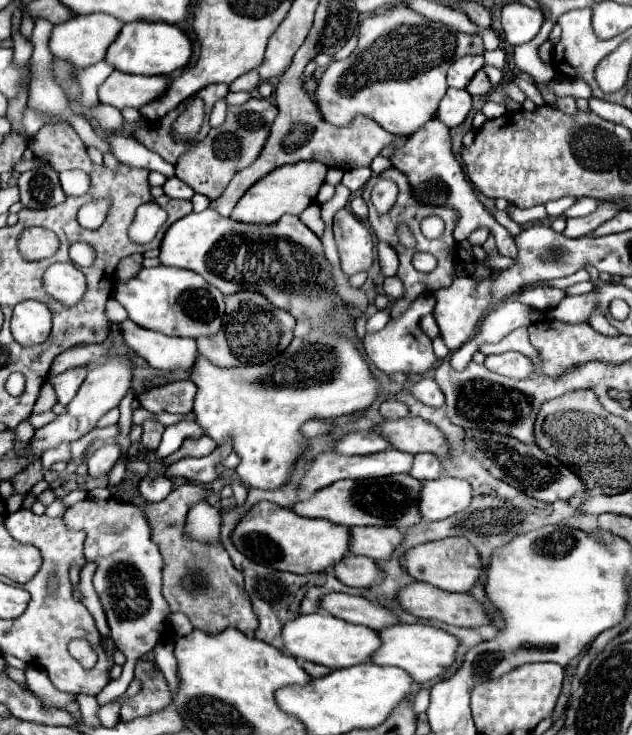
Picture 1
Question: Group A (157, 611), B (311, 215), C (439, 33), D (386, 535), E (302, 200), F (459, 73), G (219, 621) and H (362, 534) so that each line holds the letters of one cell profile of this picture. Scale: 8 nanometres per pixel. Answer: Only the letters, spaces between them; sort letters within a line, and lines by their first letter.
A
B
C
D H
E
F
G

